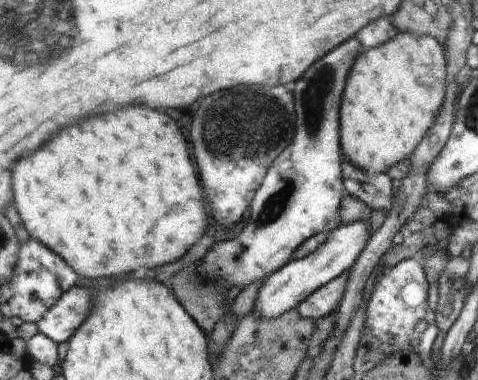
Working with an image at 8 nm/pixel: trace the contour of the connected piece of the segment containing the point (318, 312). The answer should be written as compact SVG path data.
M349 271L341 273L335 277L330 284L323 285L316 289L302 303L298 305L296 311L302 319L315 320L330 315L330 311L335 311L343 297Z

